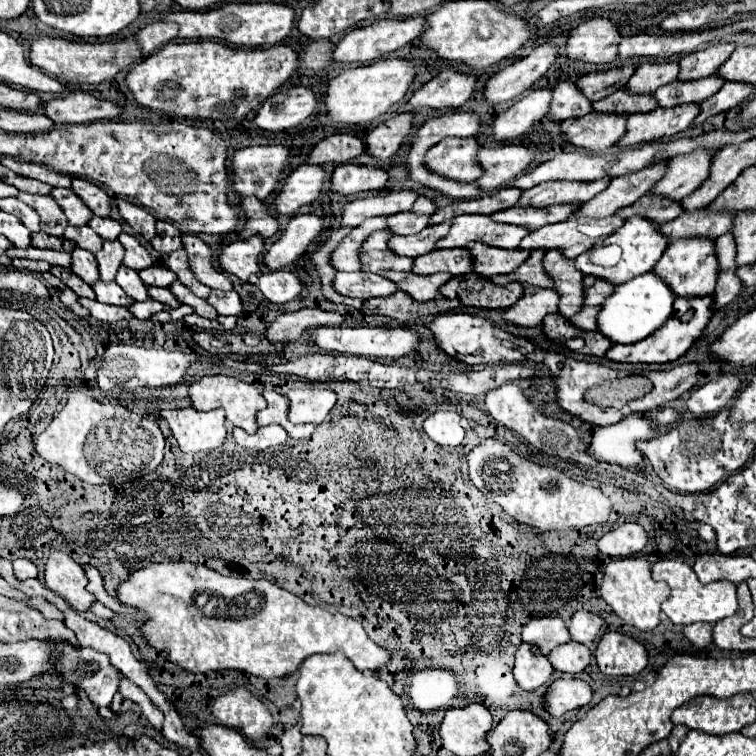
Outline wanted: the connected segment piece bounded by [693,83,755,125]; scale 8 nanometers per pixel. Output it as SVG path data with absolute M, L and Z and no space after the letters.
M725 83L717 95L709 97L707 101L701 103L701 109L699 109L699 115L695 117L693 125L701 125L707 117L713 117L717 113L723 113L723 111L729 111L733 107L737 107L739 103L743 103L751 93L753 93L753 85L741 85L741 83Z

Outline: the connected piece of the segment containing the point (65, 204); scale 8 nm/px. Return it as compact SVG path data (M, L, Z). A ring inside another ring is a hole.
M53 189L49 195L51 195L51 197L57 201L57 205L63 209L63 213L67 215L69 225L81 227L81 225L85 225L85 223L89 221L91 209L81 203L81 199L73 193L73 189Z

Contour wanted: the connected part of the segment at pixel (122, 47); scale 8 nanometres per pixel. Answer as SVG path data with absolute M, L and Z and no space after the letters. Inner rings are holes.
M163 21L151 23L145 29L141 29L139 33L135 33L119 43L79 43L79 41L67 41L67 39L43 35L43 37L35 37L31 41L29 61L31 61L31 65L39 67L47 75L51 75L63 83L73 83L73 85L101 83L101 81L113 79L119 71L133 67L137 61L149 57L153 51L161 49L169 41L175 41L175 37L177 37L177 25L163 23Z

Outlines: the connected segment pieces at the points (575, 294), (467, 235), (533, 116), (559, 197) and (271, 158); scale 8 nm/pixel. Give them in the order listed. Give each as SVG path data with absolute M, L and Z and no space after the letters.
M545 253L543 271L553 279L553 289L559 293L557 313L565 319L573 317L581 309L581 273L573 269L573 261L565 261L561 253Z
M455 217L449 233L435 243L435 249L465 247L469 241L481 241L499 249L515 249L527 233L515 225L501 225L491 221L491 217Z
M537 89L525 95L521 101L513 103L505 113L497 115L491 125L491 137L495 143L505 143L525 135L533 123L539 123L549 109L551 89Z
M551 181L545 185L537 185L537 189L529 189L521 193L515 207L549 207L549 205L567 205L567 203L583 203L601 193L609 181L593 181L589 185L577 185L573 181Z
M281 145L245 147L231 159L231 183L237 197L265 199L271 195L285 171L289 149Z

